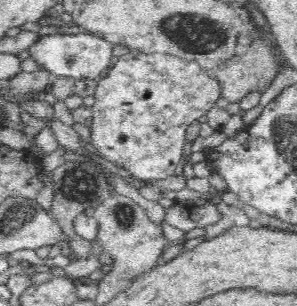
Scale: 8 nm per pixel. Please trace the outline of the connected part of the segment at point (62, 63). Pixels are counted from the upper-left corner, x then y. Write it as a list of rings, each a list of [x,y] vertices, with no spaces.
[[[81,32],[71,35],[40,36],[30,47],[31,57],[51,75],[70,76],[74,81],[84,78],[97,79],[112,61],[112,44],[96,34]]]

